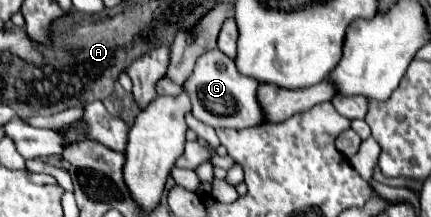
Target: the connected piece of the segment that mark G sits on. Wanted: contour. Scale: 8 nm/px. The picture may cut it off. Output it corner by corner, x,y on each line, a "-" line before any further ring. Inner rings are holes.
218,48
208,50
208,54
202,54
196,60
192,74
184,82
184,90
192,102
192,114
200,122
210,124
212,128
238,128
240,130
240,128
262,124
264,116
256,102
256,88
258,88
258,82
250,76
242,76
236,70
234,60
222,54

